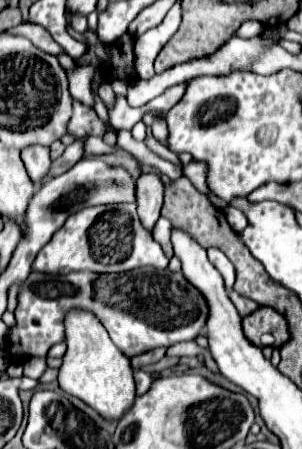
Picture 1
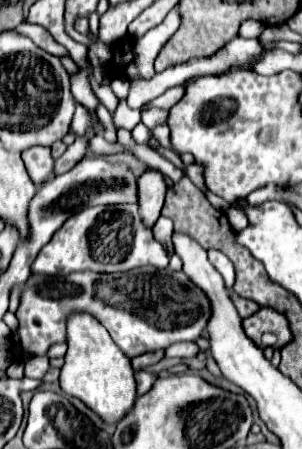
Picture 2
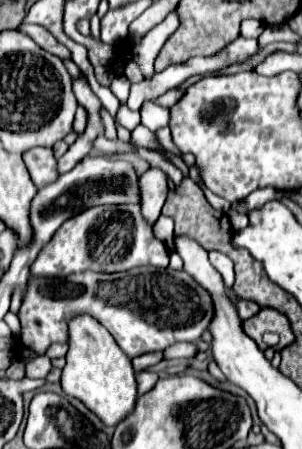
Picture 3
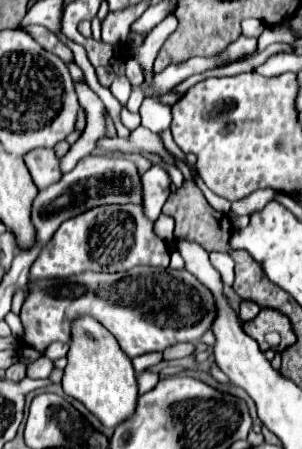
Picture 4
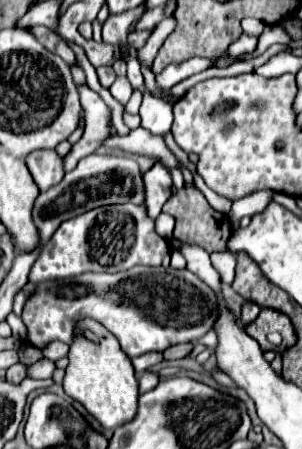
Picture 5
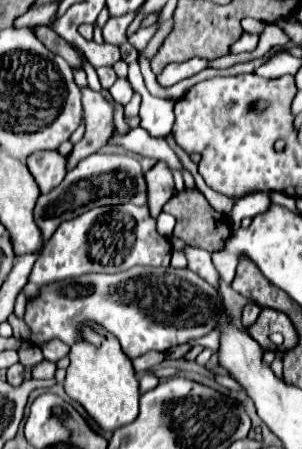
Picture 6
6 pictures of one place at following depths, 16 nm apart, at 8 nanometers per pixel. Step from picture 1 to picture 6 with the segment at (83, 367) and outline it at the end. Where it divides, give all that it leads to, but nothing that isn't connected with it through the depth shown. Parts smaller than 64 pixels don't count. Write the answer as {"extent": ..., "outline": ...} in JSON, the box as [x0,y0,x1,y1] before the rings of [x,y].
{"extent":[64,336,140,432],"outline":[[[106,336],[100,348],[92,348],[92,344],[74,344],[68,356],[70,366],[66,370],[64,382],[66,394],[82,404],[102,430],[114,432],[116,428],[132,424],[140,412],[140,388],[132,362],[122,352],[120,342],[114,336]]]}

